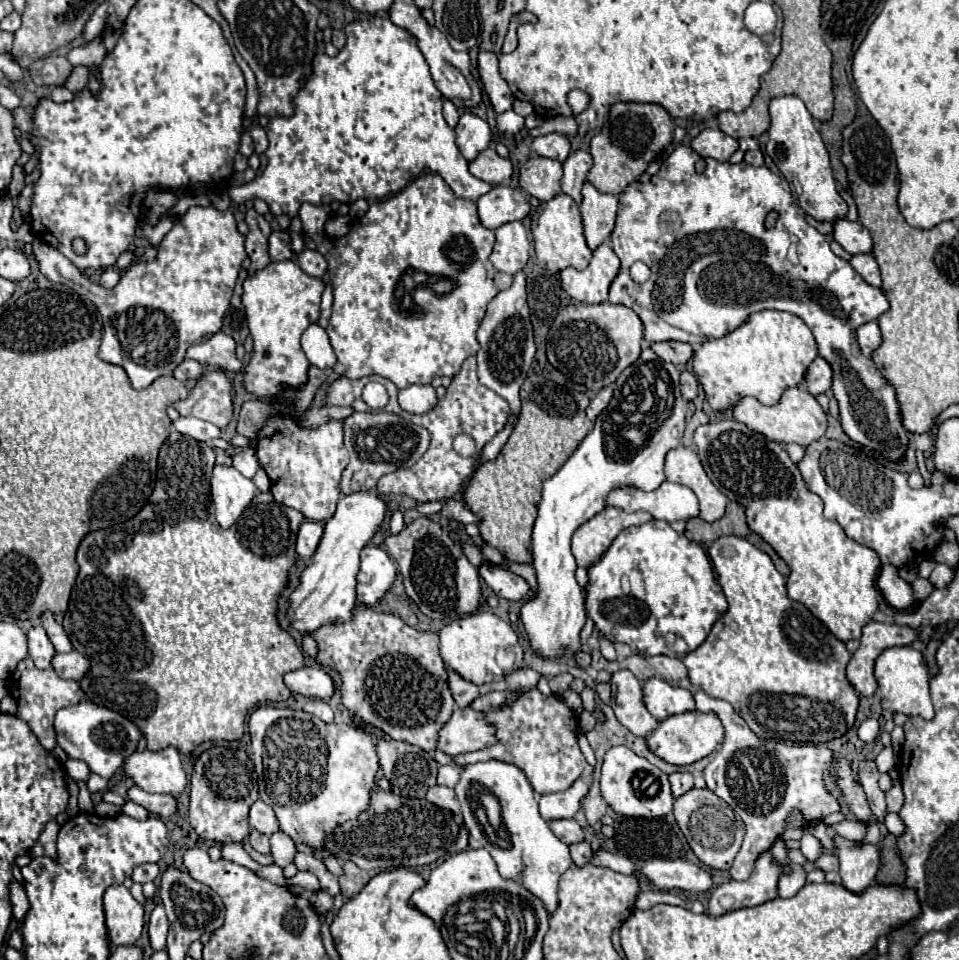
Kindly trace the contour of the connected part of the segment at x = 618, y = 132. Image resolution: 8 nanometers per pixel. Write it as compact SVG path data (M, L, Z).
M613 103L609 105L609 117L603 129L591 139L593 167L587 181L603 193L619 195L629 183L633 183L651 161L671 143L673 121L665 107L655 103Z

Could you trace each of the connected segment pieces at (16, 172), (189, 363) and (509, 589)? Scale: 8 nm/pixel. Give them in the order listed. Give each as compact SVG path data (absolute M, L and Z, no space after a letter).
M15 167L13 169L13 177L11 177L11 183L9 183L9 195L15 199L19 195L19 191L23 189L23 179L25 179L25 173L23 173L23 167Z
M183 359L181 365L177 365L177 369L173 371L173 377L179 379L179 381L195 381L203 375L203 365L199 361L193 361L193 359Z
M485 563L479 567L479 575L487 581L487 585L495 591L499 599L523 601L529 595L529 585L523 577L511 573L509 569L501 569L499 565Z

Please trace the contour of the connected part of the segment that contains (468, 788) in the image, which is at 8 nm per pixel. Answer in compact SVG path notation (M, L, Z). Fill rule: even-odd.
M481 761L461 771L461 781L455 785L455 793L461 803L465 825L471 829L471 837L477 839L491 853L491 857L499 867L501 877L521 883L529 893L539 897L547 913L553 915L553 911L559 905L557 901L559 877L573 865L573 861L569 855L569 847L553 835L547 821L541 817L535 791L527 781L525 773L511 763ZM485 793L497 797L501 805L501 823L505 827L501 829L491 827L481 803L481 797Z

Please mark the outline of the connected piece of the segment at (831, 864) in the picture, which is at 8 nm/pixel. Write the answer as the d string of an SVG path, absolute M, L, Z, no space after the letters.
M821 855L815 859L815 865L821 867L823 871L837 871L839 869L839 859L835 855Z

